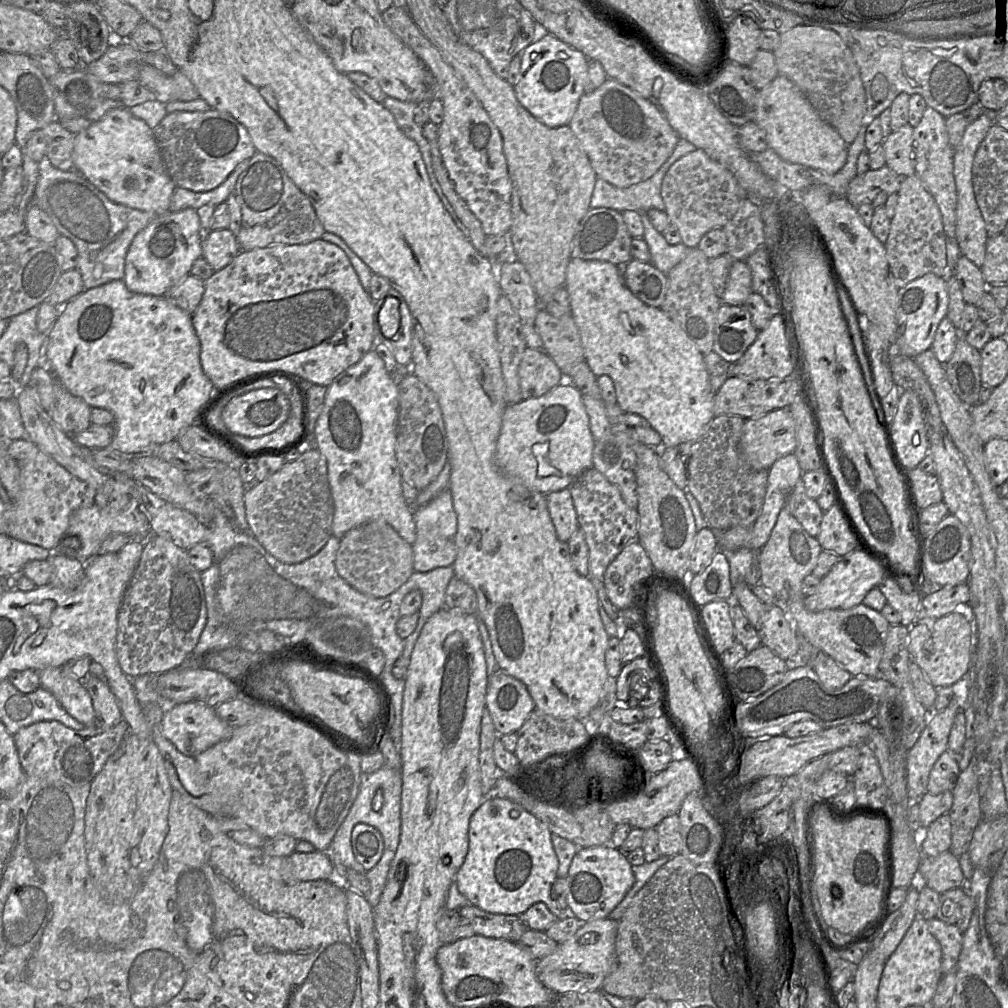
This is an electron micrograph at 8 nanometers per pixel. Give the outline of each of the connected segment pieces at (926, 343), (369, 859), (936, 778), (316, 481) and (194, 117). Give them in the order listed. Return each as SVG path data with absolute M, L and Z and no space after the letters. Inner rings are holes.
M927 273L900 288L896 310L897 338L888 349L889 358L896 355L914 358L929 349L939 323L947 317L948 304L949 296L945 277Z
M359 823L353 828L351 844L356 860L365 871L370 871L379 862L384 851L381 833L365 823Z
M946 750L930 771L927 793L938 795L946 791L952 791L959 773L958 756Z
M318 449L303 452L297 460L285 463L280 470L247 490L244 505L251 534L276 559L286 564L297 564L314 556L332 536L334 502L325 457Z
M216 109L167 113L153 132L173 182L178 187L195 192L215 189L240 162L251 159L256 153L247 129L230 114Z

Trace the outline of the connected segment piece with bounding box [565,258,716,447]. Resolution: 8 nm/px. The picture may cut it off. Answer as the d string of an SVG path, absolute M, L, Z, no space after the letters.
M571 258L566 269L565 288L570 299L571 315L579 330L585 361L595 376L607 375L612 379L615 386L617 404L623 412L637 414L645 418L652 428L660 434L664 447L673 447L684 442L697 441L715 417L714 399L716 393L713 392L709 382L708 373L703 360L704 355L681 329L678 322L661 308L648 306L635 297L626 285L623 271L609 262Z

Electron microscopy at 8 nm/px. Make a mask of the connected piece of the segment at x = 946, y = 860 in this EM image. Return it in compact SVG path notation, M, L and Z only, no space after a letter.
M946 851L934 858L922 856L919 866L919 882L917 884L925 884L939 894L954 888L965 888L967 894L968 882L969 880L962 873L958 858L950 851Z

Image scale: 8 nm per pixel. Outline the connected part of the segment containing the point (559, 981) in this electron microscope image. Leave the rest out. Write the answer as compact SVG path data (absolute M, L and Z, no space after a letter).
M610 918L587 921L568 940L558 943L556 950L536 962L540 982L556 995L568 992L600 990L615 962L615 941L618 921Z

